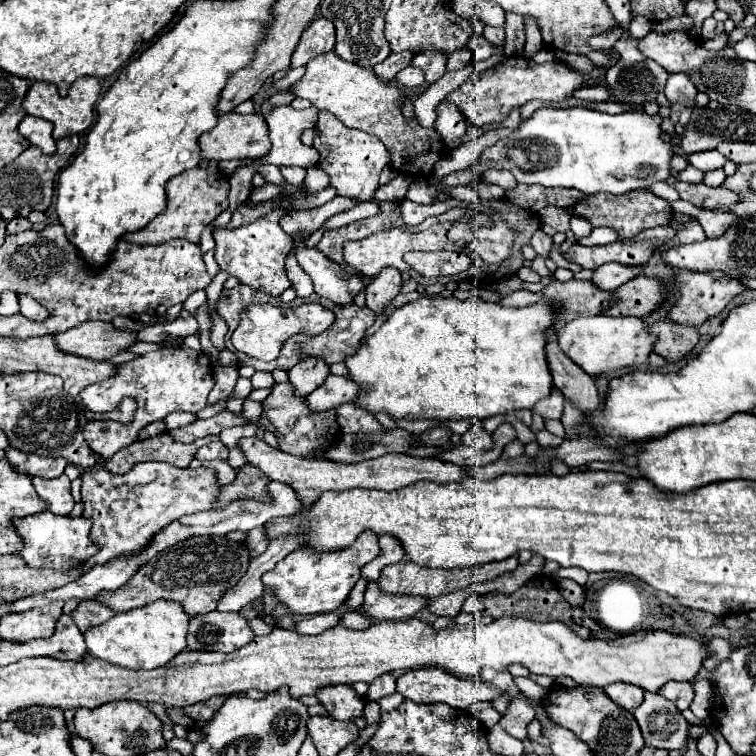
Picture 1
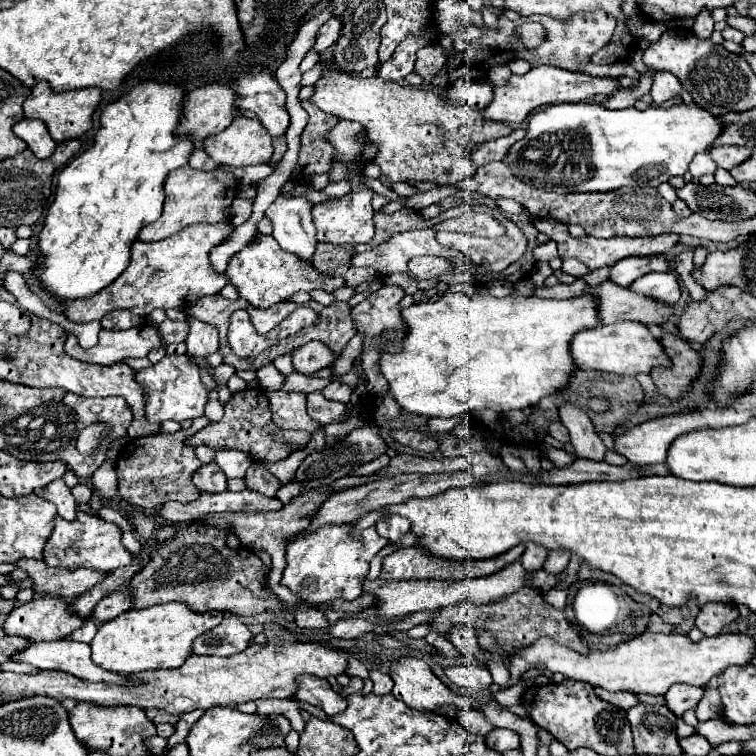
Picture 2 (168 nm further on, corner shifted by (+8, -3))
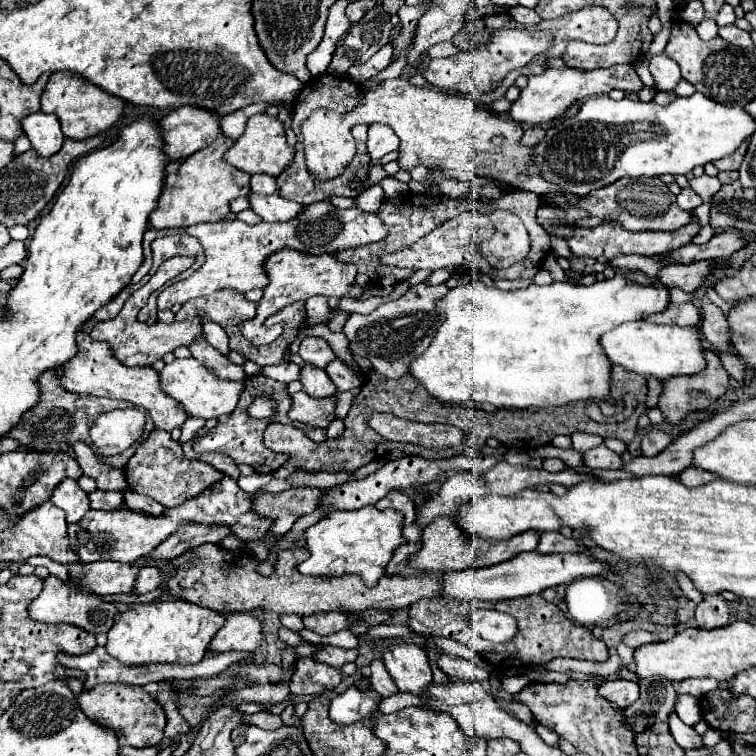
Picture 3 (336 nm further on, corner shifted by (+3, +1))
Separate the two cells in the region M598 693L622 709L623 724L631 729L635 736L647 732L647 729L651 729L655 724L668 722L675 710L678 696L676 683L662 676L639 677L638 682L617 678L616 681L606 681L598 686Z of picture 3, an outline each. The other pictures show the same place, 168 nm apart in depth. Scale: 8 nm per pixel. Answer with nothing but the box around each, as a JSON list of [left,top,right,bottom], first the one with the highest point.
[[622,677,676,736],[598,678,640,709]]

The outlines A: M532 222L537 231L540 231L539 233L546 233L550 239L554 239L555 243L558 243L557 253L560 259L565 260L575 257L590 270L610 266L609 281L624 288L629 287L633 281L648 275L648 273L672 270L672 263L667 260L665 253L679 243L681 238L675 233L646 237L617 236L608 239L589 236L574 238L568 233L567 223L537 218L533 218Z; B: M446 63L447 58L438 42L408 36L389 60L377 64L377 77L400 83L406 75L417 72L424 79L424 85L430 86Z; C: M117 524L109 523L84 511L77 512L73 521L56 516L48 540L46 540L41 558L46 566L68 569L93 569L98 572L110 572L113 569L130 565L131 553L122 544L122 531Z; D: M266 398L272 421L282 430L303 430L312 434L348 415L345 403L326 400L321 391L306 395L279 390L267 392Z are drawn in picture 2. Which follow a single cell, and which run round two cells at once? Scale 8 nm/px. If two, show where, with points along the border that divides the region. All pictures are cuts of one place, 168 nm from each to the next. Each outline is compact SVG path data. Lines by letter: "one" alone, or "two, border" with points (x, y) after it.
A: two, border (664, 254), (625, 257), (610, 266)
B: two, border (430, 43), (425, 44), (415, 53), (414, 71)
C: one
D: two, border (307, 395), (306, 411), (322, 425)

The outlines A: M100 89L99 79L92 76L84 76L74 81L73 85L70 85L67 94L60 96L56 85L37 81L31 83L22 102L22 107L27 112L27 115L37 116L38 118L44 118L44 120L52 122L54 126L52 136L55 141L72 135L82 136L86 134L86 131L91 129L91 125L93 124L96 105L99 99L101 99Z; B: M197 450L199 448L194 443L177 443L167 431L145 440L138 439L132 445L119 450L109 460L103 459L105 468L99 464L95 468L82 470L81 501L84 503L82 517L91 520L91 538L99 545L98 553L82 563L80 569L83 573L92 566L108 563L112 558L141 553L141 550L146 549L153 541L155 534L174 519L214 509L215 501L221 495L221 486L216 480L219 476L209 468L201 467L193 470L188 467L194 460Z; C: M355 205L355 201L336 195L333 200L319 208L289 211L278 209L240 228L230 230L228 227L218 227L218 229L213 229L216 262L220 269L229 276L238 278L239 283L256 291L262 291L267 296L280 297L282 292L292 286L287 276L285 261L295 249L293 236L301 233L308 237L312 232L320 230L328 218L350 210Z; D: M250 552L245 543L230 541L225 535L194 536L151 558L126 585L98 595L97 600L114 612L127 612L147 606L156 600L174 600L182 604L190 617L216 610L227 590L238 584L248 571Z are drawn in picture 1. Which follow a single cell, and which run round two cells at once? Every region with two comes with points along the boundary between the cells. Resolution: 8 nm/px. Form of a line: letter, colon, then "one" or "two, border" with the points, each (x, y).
A: one
B: two, border (187, 467), (150, 460), (136, 463), (125, 473), (120, 474), (105, 468)
C: two, border (285, 211), (278, 223), (292, 237)
D: one

